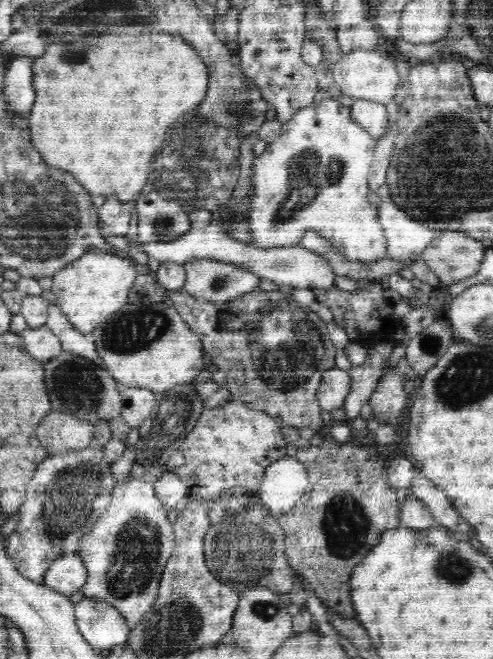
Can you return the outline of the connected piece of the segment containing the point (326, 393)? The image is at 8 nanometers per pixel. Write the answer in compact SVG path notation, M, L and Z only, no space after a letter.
M337 366L323 372L317 392L320 408L331 411L343 406L351 390L351 375Z

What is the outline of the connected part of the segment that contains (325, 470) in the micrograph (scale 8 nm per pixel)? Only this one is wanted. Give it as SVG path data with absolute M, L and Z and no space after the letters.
M326 440L318 446L299 447L295 457L306 467L309 483L289 512L276 516L285 533L289 566L294 574L308 580L327 611L356 619L348 583L352 570L372 550L382 532L400 526L402 498L390 481L386 482L384 460L366 452L366 446Z

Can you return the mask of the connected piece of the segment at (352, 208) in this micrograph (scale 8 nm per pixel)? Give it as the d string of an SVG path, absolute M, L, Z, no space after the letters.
M327 97L323 101L306 105L304 108L298 109L293 116L281 124L280 136L272 143L269 143L266 150L253 158L252 165L249 166L249 182L251 182L251 193L249 194L249 206L247 209L247 220L253 236L254 242L251 245L256 246L259 250L275 249L278 247L295 247L300 245L306 232L316 232L328 239L332 246L336 247L346 258L350 260L359 260L360 262L376 262L382 258L388 259L385 254L385 236L381 230L380 219L378 219L377 208L374 207L366 196L368 196L369 186L368 177L370 166L374 160L374 152L376 150L376 139L373 139L364 128L352 120L349 114L349 108L340 104L337 99Z

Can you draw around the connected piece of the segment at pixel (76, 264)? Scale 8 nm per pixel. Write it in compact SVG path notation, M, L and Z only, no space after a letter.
M90 249L54 274L51 291L56 296L60 311L75 329L82 334L89 334L129 302L128 294L136 275L140 273L136 269L136 265L120 257L116 251Z

